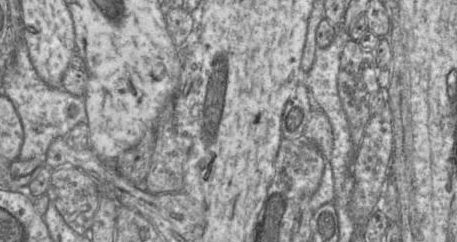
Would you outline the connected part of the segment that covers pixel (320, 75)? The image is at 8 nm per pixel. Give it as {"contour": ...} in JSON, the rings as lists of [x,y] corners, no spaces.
{"contour":[[[338,26],[332,42],[327,47],[316,48],[314,63],[301,81],[313,103],[327,115],[332,130],[349,125],[337,85],[342,50],[349,39],[348,31]]]}

